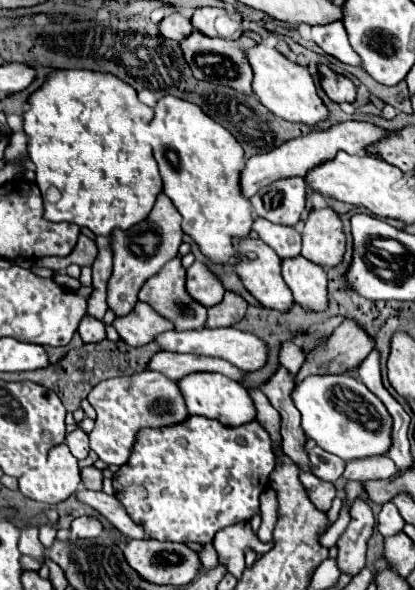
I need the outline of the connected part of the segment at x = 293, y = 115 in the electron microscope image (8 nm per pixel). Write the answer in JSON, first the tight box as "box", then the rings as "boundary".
{"box":[248,44,330,126],"boundary":[[[258,44],[252,50],[248,50],[248,60],[254,70],[254,82],[252,82],[254,94],[270,112],[274,112],[276,116],[288,122],[298,122],[298,124],[308,124],[308,126],[316,126],[328,120],[330,110],[324,106],[324,102],[316,94],[316,86],[308,70],[290,62],[278,50],[266,48],[264,44]]]}

